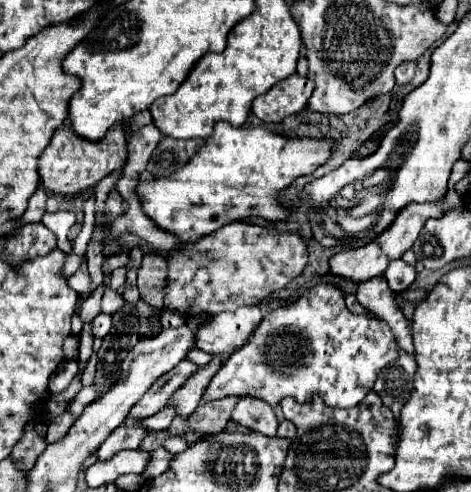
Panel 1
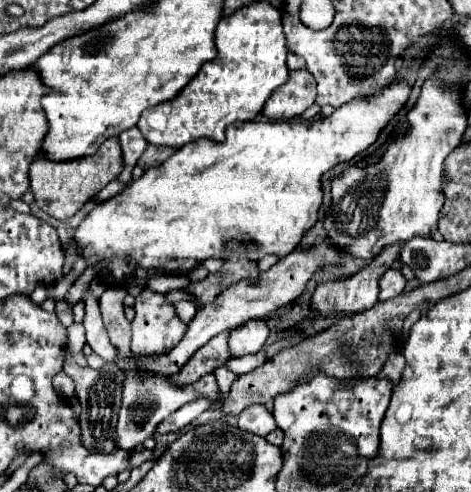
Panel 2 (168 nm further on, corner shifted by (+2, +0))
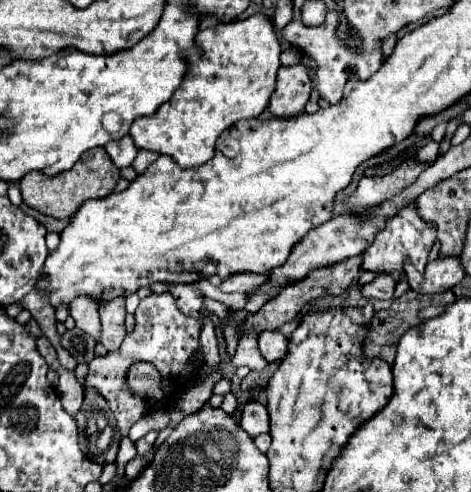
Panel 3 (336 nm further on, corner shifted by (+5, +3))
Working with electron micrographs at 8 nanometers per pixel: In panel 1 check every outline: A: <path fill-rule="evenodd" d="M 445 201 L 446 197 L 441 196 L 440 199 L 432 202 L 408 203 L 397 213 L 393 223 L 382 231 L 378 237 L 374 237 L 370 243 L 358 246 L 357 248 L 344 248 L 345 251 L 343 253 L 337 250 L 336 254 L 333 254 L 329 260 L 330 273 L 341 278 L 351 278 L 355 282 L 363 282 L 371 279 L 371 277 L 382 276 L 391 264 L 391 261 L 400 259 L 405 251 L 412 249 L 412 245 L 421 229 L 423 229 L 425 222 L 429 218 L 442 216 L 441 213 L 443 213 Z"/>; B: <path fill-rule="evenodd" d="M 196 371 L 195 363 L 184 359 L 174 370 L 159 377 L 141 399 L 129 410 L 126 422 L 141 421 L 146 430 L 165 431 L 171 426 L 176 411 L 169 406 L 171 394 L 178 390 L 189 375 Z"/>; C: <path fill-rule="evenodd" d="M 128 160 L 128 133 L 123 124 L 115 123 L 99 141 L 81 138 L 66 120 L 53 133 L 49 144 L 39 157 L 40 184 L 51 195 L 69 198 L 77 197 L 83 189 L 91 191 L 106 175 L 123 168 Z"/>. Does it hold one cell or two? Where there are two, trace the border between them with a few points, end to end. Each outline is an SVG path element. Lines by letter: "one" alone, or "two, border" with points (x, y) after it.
A: one
B: two, border (168, 406), (163, 406), (151, 416), (146, 416), (141, 421)
C: one

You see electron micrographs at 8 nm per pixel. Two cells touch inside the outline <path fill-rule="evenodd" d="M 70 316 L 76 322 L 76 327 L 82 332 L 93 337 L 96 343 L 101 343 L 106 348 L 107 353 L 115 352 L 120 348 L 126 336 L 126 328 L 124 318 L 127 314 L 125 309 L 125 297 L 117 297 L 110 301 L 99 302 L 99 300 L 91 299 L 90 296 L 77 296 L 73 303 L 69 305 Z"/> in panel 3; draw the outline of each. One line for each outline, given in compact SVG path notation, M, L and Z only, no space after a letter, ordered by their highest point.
M85 295L77 296L77 299L74 299L73 303L69 305L70 316L76 322L76 327L93 337L96 343L100 343L101 338L99 307L99 300Z
M117 297L110 301L100 302L100 343L106 348L107 353L117 351L122 345L127 334L124 326L124 318L126 314L125 297Z

